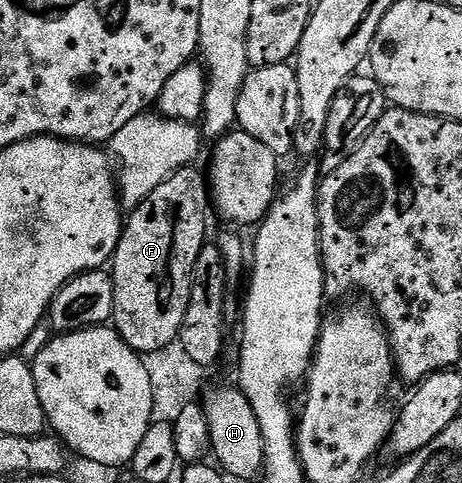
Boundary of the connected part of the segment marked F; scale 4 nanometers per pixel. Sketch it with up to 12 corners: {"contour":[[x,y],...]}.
{"contour":[[182,167],[129,212],[112,326],[176,342],[207,246],[208,179]]}

